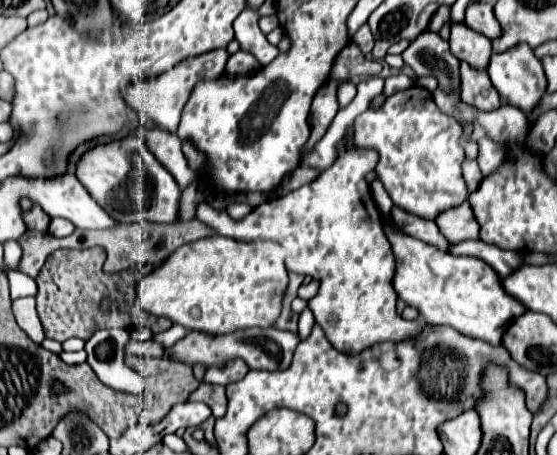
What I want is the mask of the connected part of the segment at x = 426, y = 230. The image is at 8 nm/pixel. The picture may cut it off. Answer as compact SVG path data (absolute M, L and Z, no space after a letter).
M393 207L391 209L391 215L395 219L395 223L411 237L423 241L423 243L429 243L429 245L435 245L439 251L447 253L449 251L449 243L445 241L445 237L441 235L441 231L437 229L437 223L435 221L429 221L429 219L423 219L423 217L417 217L413 213L405 213L403 209L397 209Z

